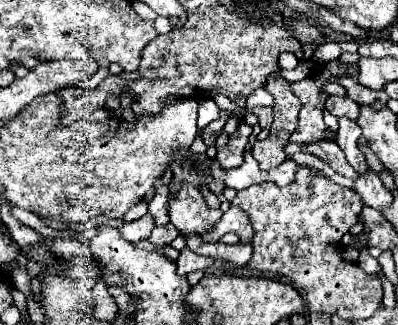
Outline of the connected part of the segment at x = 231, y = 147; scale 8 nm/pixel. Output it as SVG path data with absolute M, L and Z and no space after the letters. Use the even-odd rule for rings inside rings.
M243 122L239 126L239 130L233 136L229 136L229 142L223 148L219 148L219 152L217 152L217 160L221 166L237 168L243 164L243 152L245 152L251 132L253 132L251 126L247 122Z

